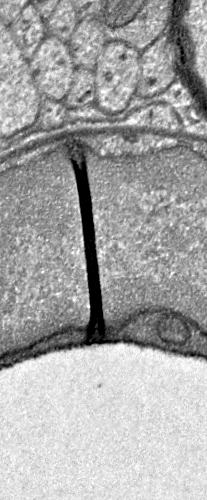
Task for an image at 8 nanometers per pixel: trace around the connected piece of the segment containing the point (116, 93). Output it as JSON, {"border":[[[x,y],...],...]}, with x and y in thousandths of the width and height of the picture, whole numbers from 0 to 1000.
{"border":[[[517,82],[459,132],[454,154],[459,208],[527,228],[585,224],[657,188],[676,156],[676,104],[580,82]]]}

